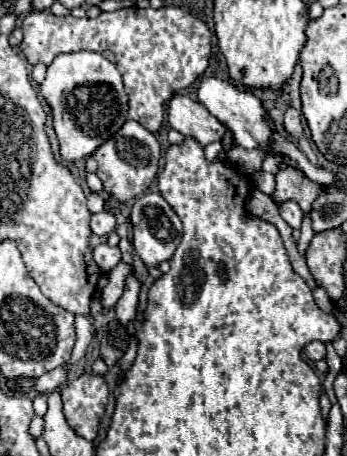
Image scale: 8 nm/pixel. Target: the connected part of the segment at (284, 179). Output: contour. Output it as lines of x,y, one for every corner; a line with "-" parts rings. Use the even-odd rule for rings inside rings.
283,168
277,172
277,188
271,198
275,200
275,204
283,204
283,202
297,202
303,210
303,214
309,214
313,210
313,202
319,196
319,184
311,182
303,172
289,168

